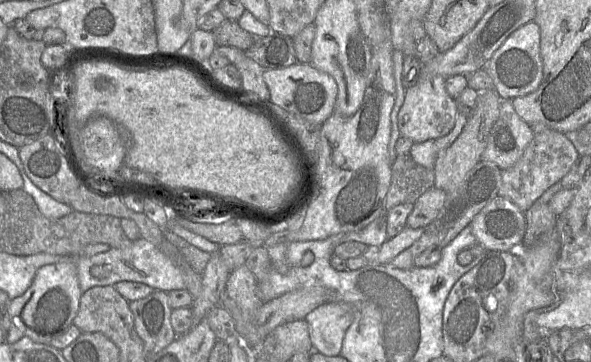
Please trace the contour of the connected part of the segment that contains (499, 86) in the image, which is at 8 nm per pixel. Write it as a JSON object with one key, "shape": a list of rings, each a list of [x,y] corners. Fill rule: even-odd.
{"shape":[[[531,21],[515,30],[485,63],[494,83],[494,90],[502,100],[512,100],[534,92],[543,77],[543,64],[540,56],[540,28]]]}

